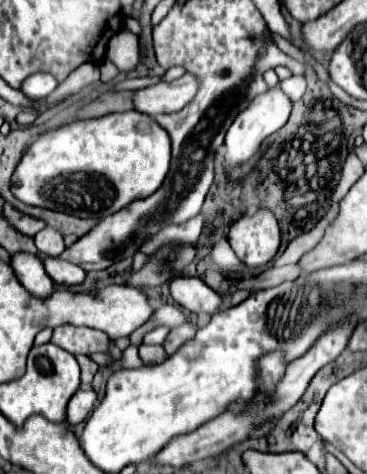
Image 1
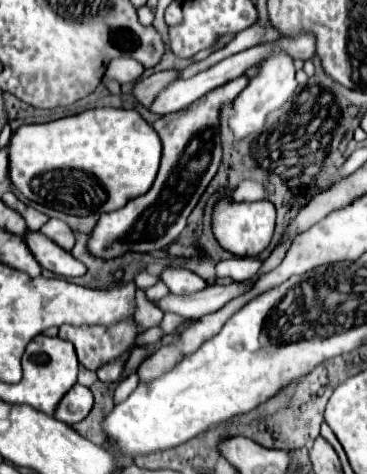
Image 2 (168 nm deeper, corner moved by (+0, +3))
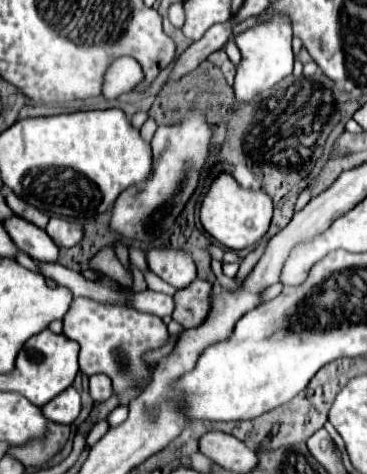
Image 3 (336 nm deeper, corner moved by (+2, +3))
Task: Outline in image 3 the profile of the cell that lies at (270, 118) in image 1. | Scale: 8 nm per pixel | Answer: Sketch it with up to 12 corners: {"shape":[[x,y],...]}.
{"shape":[[273,7],[233,37],[239,103],[293,71],[293,29]]}

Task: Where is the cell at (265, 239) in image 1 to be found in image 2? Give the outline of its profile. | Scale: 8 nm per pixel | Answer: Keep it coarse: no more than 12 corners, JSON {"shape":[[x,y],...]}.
{"shape":[[271,201],[215,205],[213,233],[237,257],[257,257],[275,231]]}

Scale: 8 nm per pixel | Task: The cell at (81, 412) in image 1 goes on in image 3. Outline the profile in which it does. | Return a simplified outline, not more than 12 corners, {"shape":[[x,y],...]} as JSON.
{"shape":[[69,387],[41,407],[45,419],[71,425],[81,397]]}

